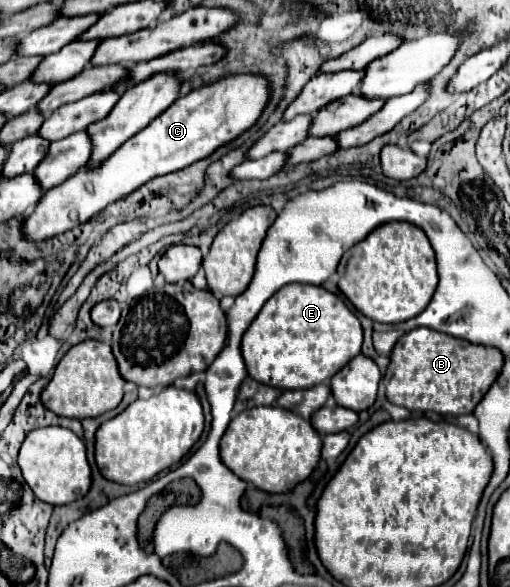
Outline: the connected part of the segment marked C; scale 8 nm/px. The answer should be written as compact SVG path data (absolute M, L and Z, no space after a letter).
M252 73L232 75L218 83L190 91L188 95L176 99L142 133L128 139L100 167L78 171L76 175L66 179L66 183L46 191L40 203L36 205L34 213L22 223L20 227L22 239L30 243L40 243L60 233L66 233L76 225L86 223L108 203L122 199L130 191L138 189L142 183L158 175L180 171L182 167L188 167L190 163L208 157L220 145L230 143L232 139L242 135L248 127L252 127L258 121L268 99L270 99L268 81Z

